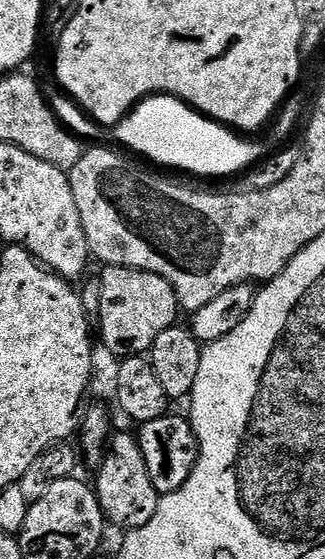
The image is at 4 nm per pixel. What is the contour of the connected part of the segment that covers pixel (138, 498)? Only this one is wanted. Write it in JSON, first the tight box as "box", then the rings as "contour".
{"box":[96,431,159,530],"contour":[[[115,431],[111,435],[110,443],[106,450],[106,457],[97,465],[98,484],[96,491],[102,513],[107,521],[121,530],[142,528],[152,522],[152,514],[156,514],[159,494],[156,486],[152,486],[152,478],[148,478],[148,466],[144,464],[144,454],[140,450],[137,435],[131,432]]]}

